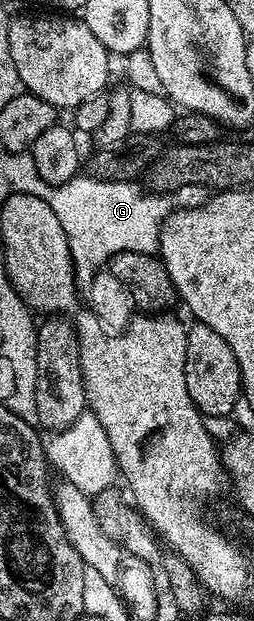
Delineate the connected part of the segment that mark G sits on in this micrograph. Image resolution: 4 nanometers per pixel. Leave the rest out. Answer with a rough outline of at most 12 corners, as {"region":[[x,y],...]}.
{"region":[[78,173],[39,196],[88,285],[115,254],[156,254],[164,194]]}

